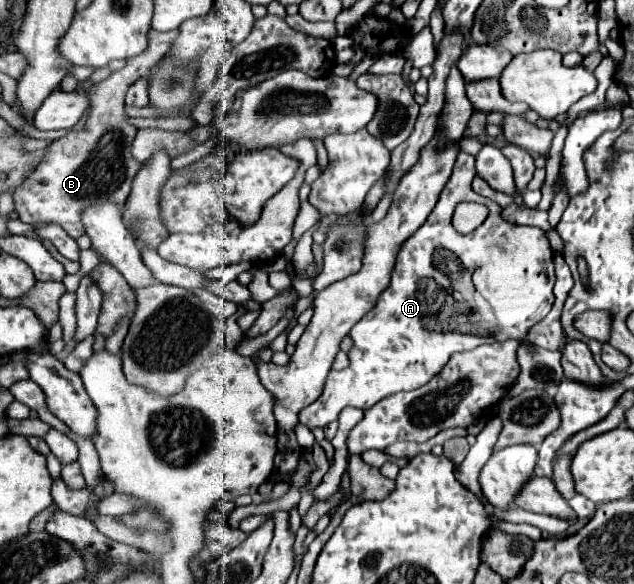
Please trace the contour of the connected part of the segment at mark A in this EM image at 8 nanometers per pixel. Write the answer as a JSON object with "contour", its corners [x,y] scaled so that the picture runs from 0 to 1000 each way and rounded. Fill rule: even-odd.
{"contour":[[[724,262],[721,279],[715,286],[715,296],[692,334],[692,344],[674,378],[639,413],[626,437],[626,450],[620,461],[620,474],[614,485],[614,495],[607,495],[595,515],[595,522],[576,536],[576,543],[557,557],[550,567],[557,580],[557,598],[550,601],[550,618],[554,625],[541,635],[522,635],[509,676],[481,697],[472,707],[472,717],[478,728],[487,735],[497,731],[513,731],[522,721],[532,721],[538,700],[544,697],[566,697],[566,700],[582,700],[595,687],[601,687],[610,676],[629,673],[629,670],[651,670],[677,656],[683,642],[696,635],[696,628],[708,618],[708,611],[718,601],[740,601],[749,598],[762,587],[778,587],[778,584],[797,584],[797,580],[825,580],[831,567],[850,553],[872,522],[872,488],[875,488],[875,457],[872,457],[872,426],[866,420],[866,409],[856,392],[850,389],[828,389],[828,385],[809,385],[790,372],[790,354],[781,351],[774,341],[756,337],[743,324],[743,310],[749,303],[749,269],[740,269],[737,262]],[[727,344],[749,344],[762,348],[771,358],[771,372],[756,385],[756,392],[730,402],[721,399],[711,385],[715,361],[721,348]],[[702,437],[715,437],[733,464],[743,467],[743,488],[749,502],[756,502],[774,526],[778,533],[778,560],[762,560],[762,546],[752,536],[749,512],[721,512],[727,509],[730,498],[721,502],[721,481],[711,478],[711,471],[702,467]]]}

